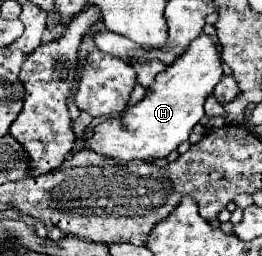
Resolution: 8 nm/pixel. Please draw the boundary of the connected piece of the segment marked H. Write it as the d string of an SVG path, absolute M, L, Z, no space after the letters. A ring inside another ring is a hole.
M200 35L190 43L190 47L180 55L166 71L156 75L154 83L148 87L146 97L134 103L118 119L108 117L96 125L94 135L88 139L86 149L96 151L116 163L128 163L134 159L154 163L156 159L166 159L172 151L186 141L194 125L204 117L204 101L214 91L216 83L222 79L222 61L208 35Z

